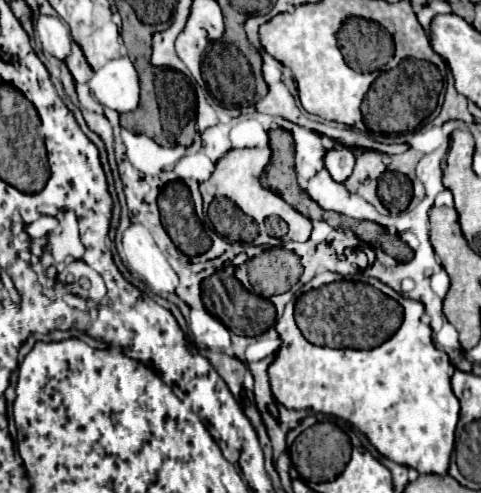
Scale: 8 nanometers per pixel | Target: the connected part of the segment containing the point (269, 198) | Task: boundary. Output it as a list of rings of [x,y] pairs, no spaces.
[[[244,148],[244,150],[226,152],[216,162],[214,174],[206,182],[200,184],[202,198],[206,204],[218,196],[232,200],[236,206],[240,206],[240,210],[244,210],[244,214],[254,218],[258,222],[258,226],[262,226],[268,216],[278,216],[290,228],[288,234],[282,238],[282,242],[306,242],[310,238],[310,232],[312,232],[310,220],[304,218],[300,212],[296,212],[290,204],[286,204],[278,194],[274,194],[268,188],[262,188],[262,184],[260,184],[260,174],[268,162],[270,162],[270,148]]]

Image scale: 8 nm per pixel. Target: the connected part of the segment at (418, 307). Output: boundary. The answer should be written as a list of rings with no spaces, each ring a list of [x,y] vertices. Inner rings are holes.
[[[400,296],[400,306],[404,306],[402,326],[388,342],[372,350],[336,350],[314,346],[302,336],[294,318],[295,302],[296,299],[290,301],[282,318],[276,322],[276,332],[280,334],[282,346],[276,354],[276,360],[268,368],[274,398],[286,408],[310,408],[314,413],[332,414],[346,420],[364,434],[382,456],[402,466],[416,468],[420,474],[446,474],[450,454],[454,450],[460,404],[450,386],[448,354],[434,346],[432,328],[422,322],[424,306],[416,300]]]

